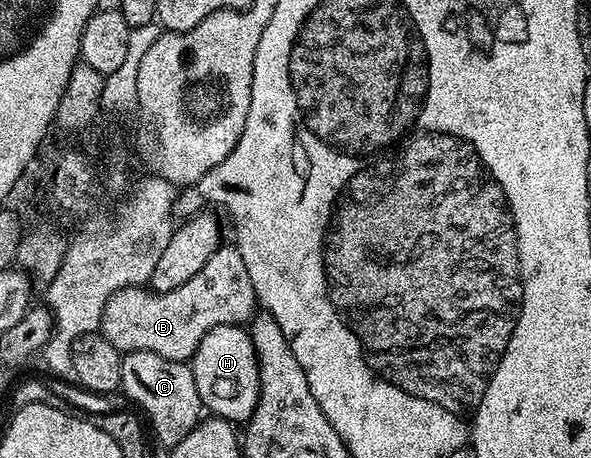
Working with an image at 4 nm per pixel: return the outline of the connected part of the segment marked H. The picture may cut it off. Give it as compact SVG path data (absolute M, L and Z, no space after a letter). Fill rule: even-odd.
M236 323L215 325L215 329L205 334L203 341L199 341L191 366L202 408L216 418L227 419L234 425L248 423L255 413L261 392L261 370L248 330Z

